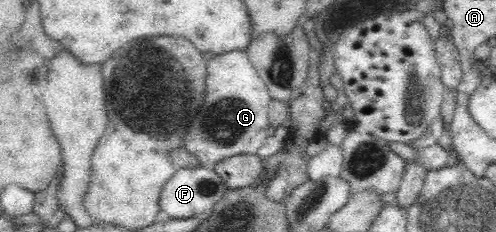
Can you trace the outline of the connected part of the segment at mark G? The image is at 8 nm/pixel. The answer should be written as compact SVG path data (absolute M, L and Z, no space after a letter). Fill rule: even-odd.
M233 50L209 59L205 82L205 102L191 126L187 128L187 136L183 138L181 147L206 166L239 154L256 154L268 137L269 106L272 98L247 53Z

